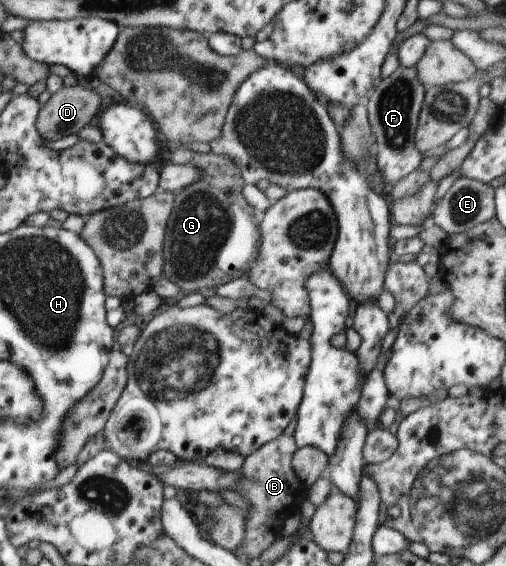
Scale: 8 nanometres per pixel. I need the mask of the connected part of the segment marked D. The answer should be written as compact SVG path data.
M63 86L40 109L36 128L45 141L75 135L99 115L100 107L101 96L92 88Z

